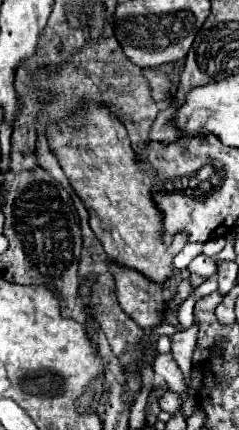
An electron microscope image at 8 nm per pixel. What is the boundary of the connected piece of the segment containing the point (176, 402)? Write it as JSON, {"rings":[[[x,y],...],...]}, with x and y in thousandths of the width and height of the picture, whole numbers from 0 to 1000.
{"rings":[[[695,909],[678,923],[669,923],[669,951],[678,956],[703,956],[703,960],[736,960],[762,942],[762,928],[745,914],[728,909]]]}

